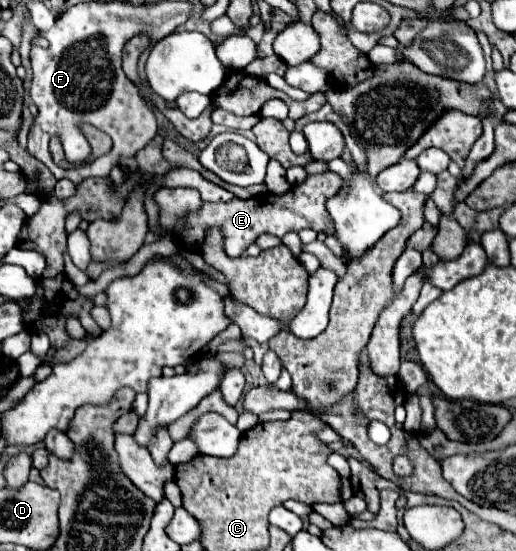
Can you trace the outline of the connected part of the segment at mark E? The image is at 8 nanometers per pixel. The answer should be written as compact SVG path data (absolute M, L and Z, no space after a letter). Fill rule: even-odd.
M326 172L326 174L308 176L308 180L302 186L294 186L288 194L282 194L282 196L264 192L248 200L232 198L230 202L224 202L224 204L204 202L200 210L186 214L186 234L198 244L198 248L202 248L206 232L210 228L218 228L224 236L224 252L232 258L238 258L250 244L256 242L260 234L272 234L282 238L284 234L292 230L298 232L302 228L312 228L316 232L332 234L334 224L330 220L330 214L326 212L326 200L334 196L340 190L340 186L342 186L342 178L334 172Z

